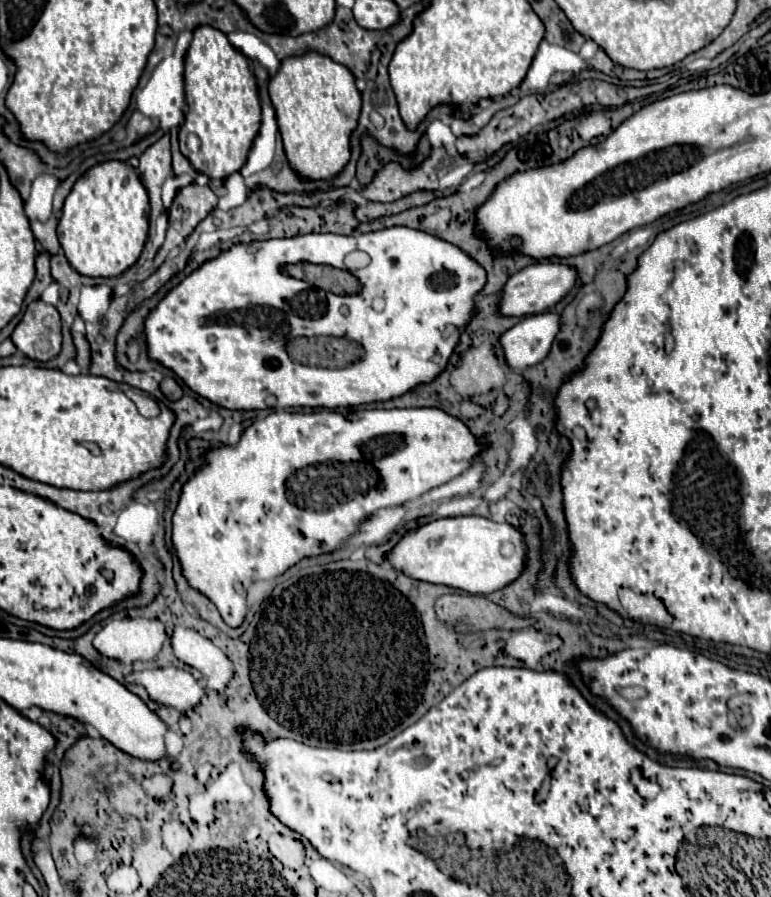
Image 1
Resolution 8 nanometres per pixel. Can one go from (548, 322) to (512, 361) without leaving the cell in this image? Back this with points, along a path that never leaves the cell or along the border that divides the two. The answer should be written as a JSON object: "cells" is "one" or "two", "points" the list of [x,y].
{"cells":"one","points":[[543,349],[529,357]]}

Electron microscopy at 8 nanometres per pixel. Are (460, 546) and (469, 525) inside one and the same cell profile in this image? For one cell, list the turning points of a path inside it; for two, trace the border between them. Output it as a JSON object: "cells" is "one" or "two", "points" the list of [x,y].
{"cells":"one","points":[[471,539]]}

